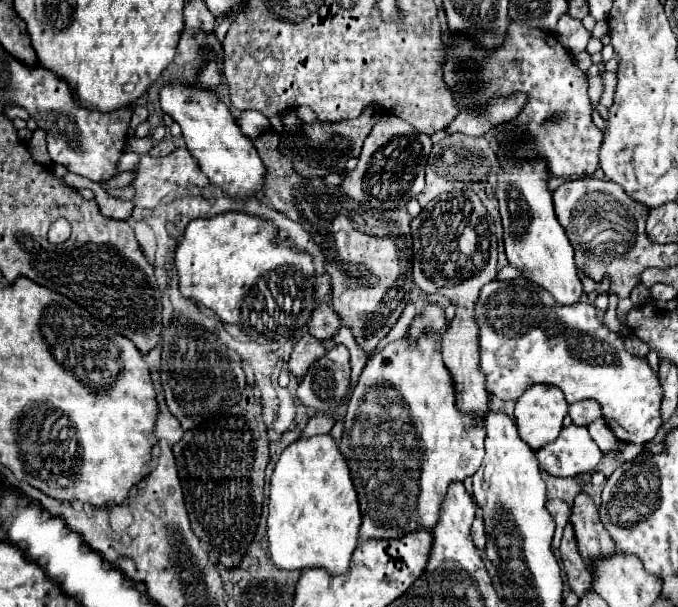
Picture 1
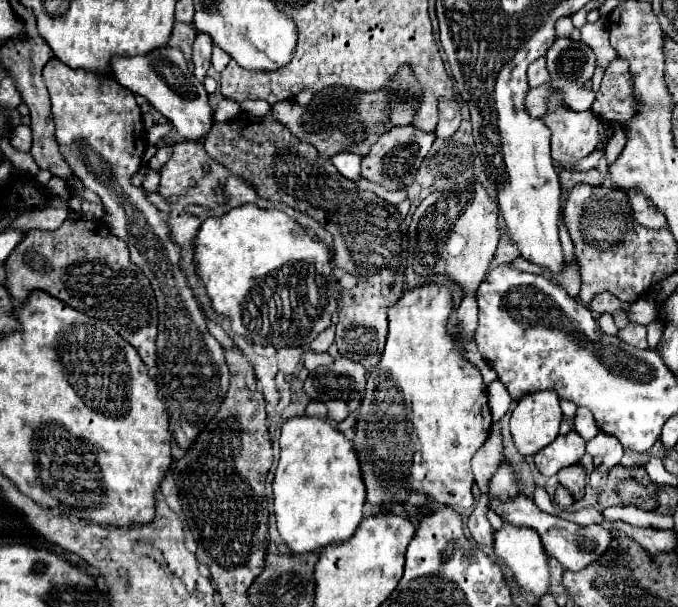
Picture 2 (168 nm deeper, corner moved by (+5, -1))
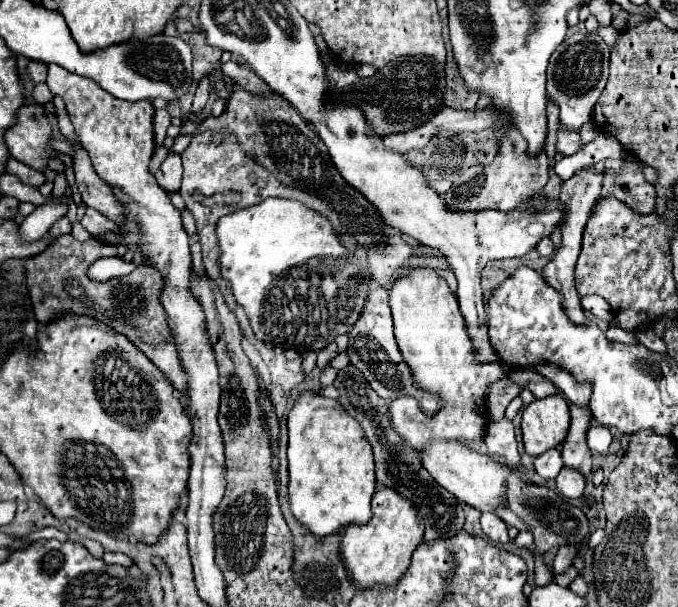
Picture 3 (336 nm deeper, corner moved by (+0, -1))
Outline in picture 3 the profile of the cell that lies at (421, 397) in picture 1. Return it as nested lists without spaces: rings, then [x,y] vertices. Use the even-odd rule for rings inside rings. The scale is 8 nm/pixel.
[[[412,267],[404,277],[396,279],[390,289],[390,309],[394,317],[394,333],[400,351],[410,363],[414,381],[420,389],[440,395],[444,407],[438,415],[426,417],[418,401],[412,397],[400,397],[390,403],[390,419],[394,429],[414,441],[416,449],[422,449],[426,441],[434,439],[454,439],[464,445],[482,441],[486,433],[484,403],[486,389],[500,377],[506,377],[498,363],[480,365],[472,357],[472,343],[460,313],[458,301],[448,289],[444,277],[432,267]]]

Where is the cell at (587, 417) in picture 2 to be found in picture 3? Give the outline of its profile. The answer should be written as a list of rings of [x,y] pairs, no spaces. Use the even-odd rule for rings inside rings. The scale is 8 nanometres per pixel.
[[[550,363],[534,365],[534,371],[540,373],[544,379],[548,379],[550,383],[554,383],[568,401],[578,403],[578,405],[588,405],[588,399],[592,395],[590,383],[586,381],[578,383],[570,373],[566,373],[566,369],[558,369],[558,365],[550,365]]]

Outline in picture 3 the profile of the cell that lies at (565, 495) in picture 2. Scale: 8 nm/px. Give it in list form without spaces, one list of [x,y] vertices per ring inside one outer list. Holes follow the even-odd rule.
[[[564,467],[558,477],[556,477],[556,487],[558,491],[568,497],[568,499],[576,499],[582,495],[584,491],[584,485],[586,485],[586,479],[582,473],[578,473],[576,469],[570,469],[570,467]]]

